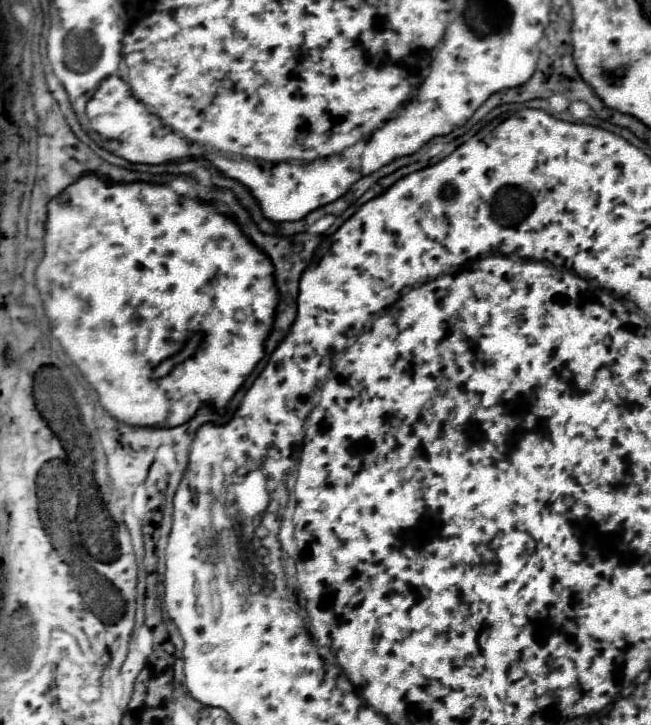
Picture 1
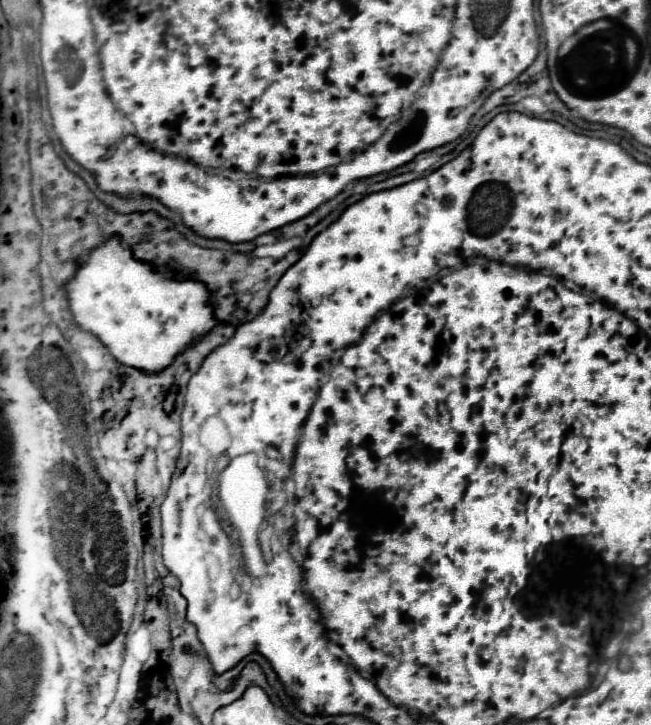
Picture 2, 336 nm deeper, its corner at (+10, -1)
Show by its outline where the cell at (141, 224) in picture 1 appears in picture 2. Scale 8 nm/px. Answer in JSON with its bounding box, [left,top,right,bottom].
[63,236,217,372]

